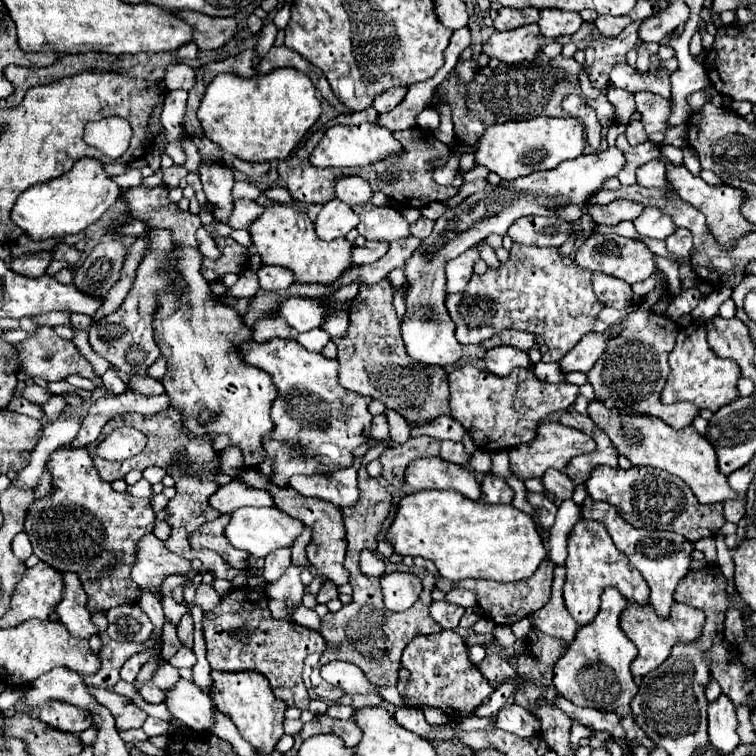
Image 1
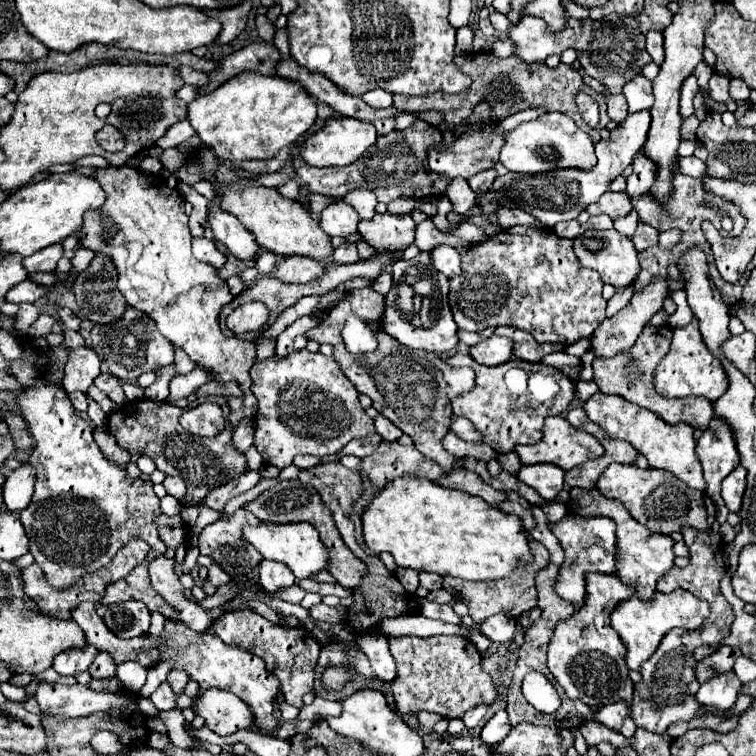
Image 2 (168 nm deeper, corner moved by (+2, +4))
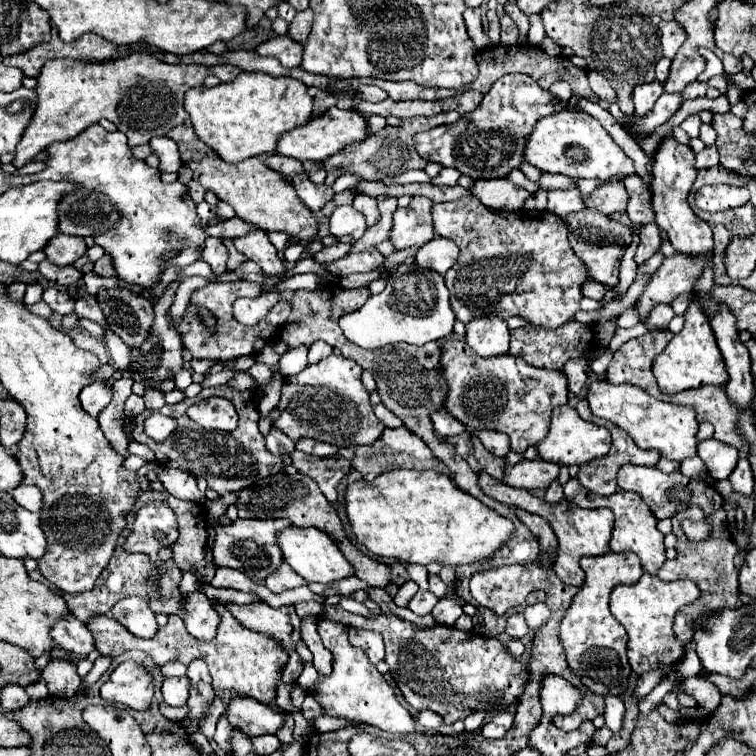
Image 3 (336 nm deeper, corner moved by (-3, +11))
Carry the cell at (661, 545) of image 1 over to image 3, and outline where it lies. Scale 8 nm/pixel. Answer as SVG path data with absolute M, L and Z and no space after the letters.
M570 479L564 485L564 497L572 503L576 503L578 507L608 507L614 517L616 517L616 527L612 531L612 539L610 539L610 549L614 553L622 553L622 551L634 551L640 561L644 571L648 571L650 575L656 575L658 569L662 567L662 563L666 561L664 557L664 535L656 529L658 519L652 517L648 505L644 505L644 501L636 495L636 493L628 493L628 491L616 491L610 497L600 497L600 495L592 495L590 491L586 491L576 479Z

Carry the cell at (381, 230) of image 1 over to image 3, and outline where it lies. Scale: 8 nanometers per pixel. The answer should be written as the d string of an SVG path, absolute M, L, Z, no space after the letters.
M412 197L406 209L396 209L394 227L390 231L390 239L396 249L420 247L436 237L432 225L432 205L434 201L428 197Z

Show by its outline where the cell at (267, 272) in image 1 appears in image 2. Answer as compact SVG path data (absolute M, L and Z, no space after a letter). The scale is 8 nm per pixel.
M287 256L281 258L277 262L277 268L273 272L273 278L281 280L281 282L311 282L317 276L323 274L327 262L317 262L317 260L309 260L303 256Z

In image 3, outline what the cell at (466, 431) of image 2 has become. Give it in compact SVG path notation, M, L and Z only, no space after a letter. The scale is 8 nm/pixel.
M478 431L478 439L484 443L484 447L494 453L496 457L506 457L510 453L510 441L500 431Z

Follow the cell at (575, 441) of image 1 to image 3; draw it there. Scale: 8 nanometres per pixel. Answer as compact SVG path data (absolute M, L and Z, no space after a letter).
M572 405L556 407L552 411L552 421L550 421L550 431L544 437L542 443L538 443L538 455L544 461L552 461L558 465L582 465L592 459L600 459L608 455L610 451L610 431L606 427L598 427L594 423L584 421Z

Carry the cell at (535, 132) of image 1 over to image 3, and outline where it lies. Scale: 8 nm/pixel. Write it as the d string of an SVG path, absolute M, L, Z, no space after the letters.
M564 109L556 115L540 119L526 141L524 157L530 165L538 167L544 173L560 173L570 179L582 177L582 179L606 181L614 175L622 177L636 175L632 159L612 141L606 129L592 115L584 111Z

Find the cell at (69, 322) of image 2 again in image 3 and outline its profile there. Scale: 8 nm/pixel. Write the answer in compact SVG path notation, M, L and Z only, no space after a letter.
M46 287L42 299L50 305L52 311L56 311L60 315L74 313L74 299L68 293L64 293L64 291L56 289L56 287Z

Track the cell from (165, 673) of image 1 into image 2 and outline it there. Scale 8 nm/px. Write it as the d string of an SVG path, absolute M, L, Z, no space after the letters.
M171 670L169 676L167 676L167 682L171 684L173 692L177 694L177 692L183 692L185 684L189 682L189 676L187 676L187 672L183 672L183 670Z

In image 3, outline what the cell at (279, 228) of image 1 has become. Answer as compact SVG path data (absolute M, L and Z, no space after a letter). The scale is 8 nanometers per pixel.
M186 121L184 125L178 125L176 129L170 129L166 137L178 143L182 163L194 169L194 179L200 181L208 191L216 193L220 201L232 205L240 219L258 225L266 233L286 231L290 237L296 237L300 241L310 241L316 235L318 225L316 225L314 213L300 201L300 197L296 195L296 189L278 171L272 171L270 167L266 167L266 163L260 161L258 157L244 159L240 163L222 161L208 145L204 145L196 137L190 121Z

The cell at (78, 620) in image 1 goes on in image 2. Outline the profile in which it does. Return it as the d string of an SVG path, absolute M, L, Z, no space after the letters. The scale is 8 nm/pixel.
M91 602L79 604L79 608L73 608L71 618L83 628L87 642L93 644L97 650L109 652L117 664L135 660L135 662L143 664L145 668L151 668L153 664L161 662L161 660L173 660L175 662L173 668L185 670L193 680L197 680L201 684L201 690L221 688L221 690L227 690L227 692L239 696L251 708L251 714L255 716L255 724L251 724L253 730L269 734L279 728L279 720L273 716L273 702L275 702L275 696L279 694L279 680L265 670L265 664L259 656L251 656L251 652L243 652L243 648L237 648L237 646L227 646L217 636L209 634L207 630L193 632L191 628L187 628L185 624L175 622L175 620L167 620L163 634L157 638L155 636L139 636L135 640L123 640L123 638L117 638L105 626L103 618L97 614L95 604L91 604Z

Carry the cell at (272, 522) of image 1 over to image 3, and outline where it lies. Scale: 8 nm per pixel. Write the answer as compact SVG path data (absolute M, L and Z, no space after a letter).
M288 527L278 535L278 545L284 553L284 561L298 573L302 575L306 581L316 581L316 583L334 583L346 577L354 575L352 565L344 559L344 555L340 553L340 549L336 547L336 543L326 535L320 533L318 529L310 527L310 529L302 529L302 527Z

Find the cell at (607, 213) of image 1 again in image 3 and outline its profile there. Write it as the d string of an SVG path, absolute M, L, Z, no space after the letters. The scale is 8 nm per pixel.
M614 181L614 183L604 183L600 187L596 187L590 195L584 197L584 205L590 209L596 209L604 215L612 215L616 211L626 211L626 203L628 203L628 193L622 181Z

